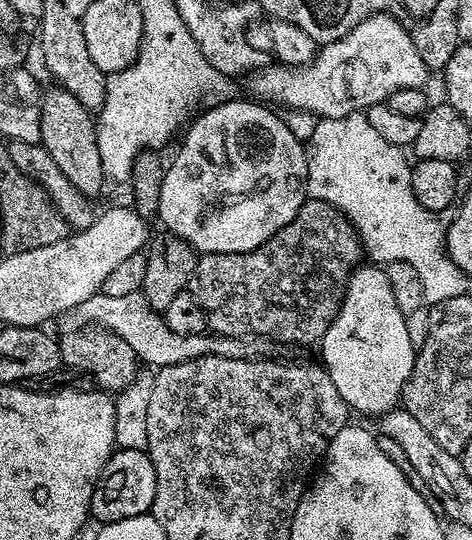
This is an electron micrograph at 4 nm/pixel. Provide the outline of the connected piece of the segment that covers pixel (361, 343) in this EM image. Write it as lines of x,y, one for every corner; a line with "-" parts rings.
358,266
349,276
345,285
345,297
341,299
341,309
325,335
319,341
321,360
327,375
335,386
340,403
351,404
357,411
380,418
398,407
401,392
413,369
415,349
407,334
406,313
395,306
395,294
391,294
391,282
387,282
385,268
381,266

